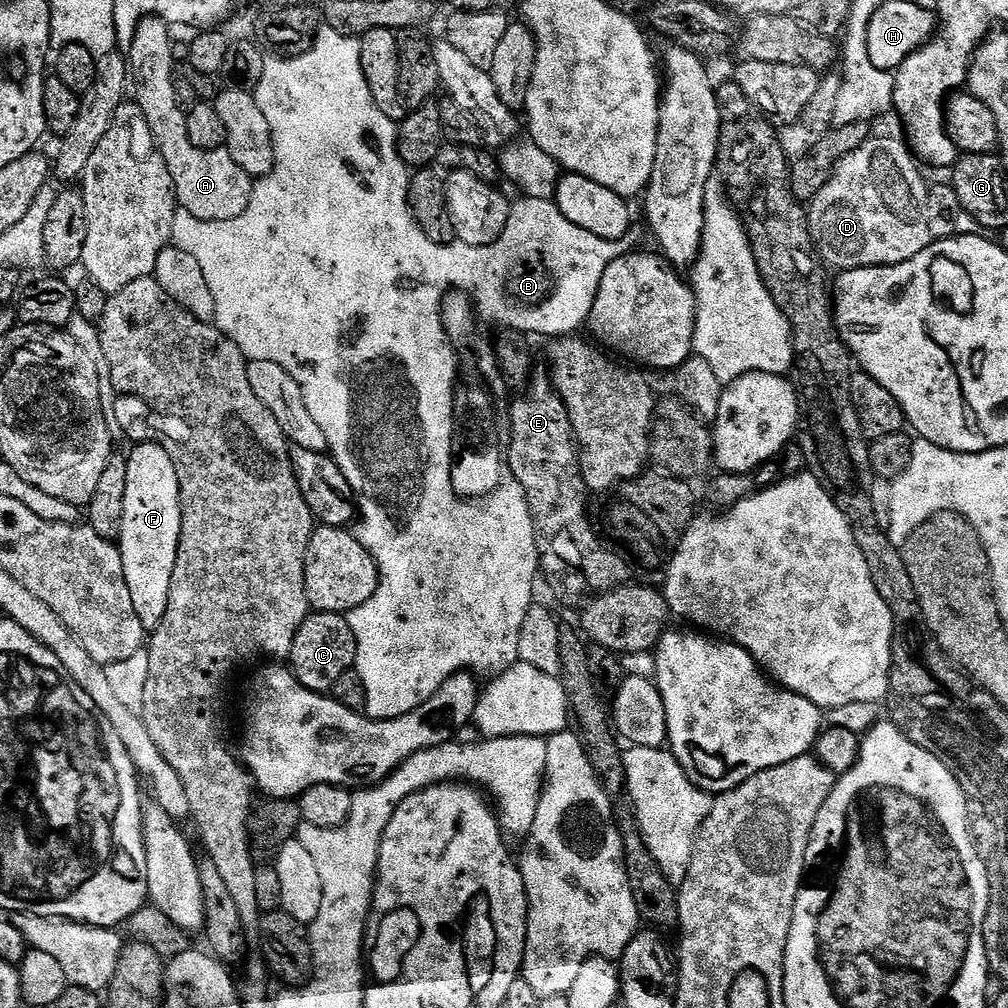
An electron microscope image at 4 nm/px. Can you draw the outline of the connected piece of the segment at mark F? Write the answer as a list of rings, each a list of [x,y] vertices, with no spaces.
[[[136,444],[133,449],[127,453],[126,514],[122,514],[118,547],[134,610],[145,630],[154,630],[166,614],[170,602],[170,578],[174,578],[174,562],[178,558],[182,530],[180,487],[174,462],[162,446]]]

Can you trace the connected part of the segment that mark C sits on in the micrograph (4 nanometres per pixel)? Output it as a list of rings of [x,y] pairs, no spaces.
[[[309,611],[307,618],[298,626],[298,634],[294,634],[294,646],[290,657],[290,667],[306,686],[306,690],[331,693],[334,682],[342,678],[356,663],[356,639],[354,630],[350,630],[347,615],[339,612]]]

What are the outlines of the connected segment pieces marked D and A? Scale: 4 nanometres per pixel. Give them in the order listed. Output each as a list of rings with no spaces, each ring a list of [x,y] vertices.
[[[880,136],[877,140],[876,137],[869,138],[865,144],[858,146],[858,150],[854,150],[854,154],[846,154],[846,158],[842,158],[842,162],[838,162],[830,182],[826,182],[826,186],[822,186],[822,190],[818,190],[818,194],[812,199],[808,208],[808,224],[812,227],[812,237],[820,252],[821,260],[829,269],[877,268],[887,264],[901,264],[914,258],[914,254],[922,254],[922,250],[926,250],[929,244],[933,243],[930,225],[926,222],[926,198],[930,184],[929,181],[924,181],[924,176],[920,173],[920,168],[916,163],[918,163],[917,157],[910,151],[907,143],[903,139],[895,140],[892,136]]]
[[[146,16],[138,22],[132,44],[126,49],[130,84],[134,89],[134,103],[140,107],[142,114],[146,114],[146,122],[156,139],[156,151],[162,154],[162,158],[170,170],[170,178],[176,191],[177,205],[190,214],[194,214],[194,218],[199,220],[238,218],[238,214],[242,214],[246,210],[246,206],[250,206],[253,177],[248,176],[246,170],[242,170],[238,166],[238,162],[234,162],[234,158],[230,158],[227,147],[218,150],[198,150],[198,146],[194,146],[194,142],[190,142],[190,138],[186,134],[186,112],[180,107],[178,98],[174,94],[177,77],[172,76],[172,67],[175,66],[176,60],[172,57],[172,36],[168,32],[171,32],[170,26],[159,16]]]

